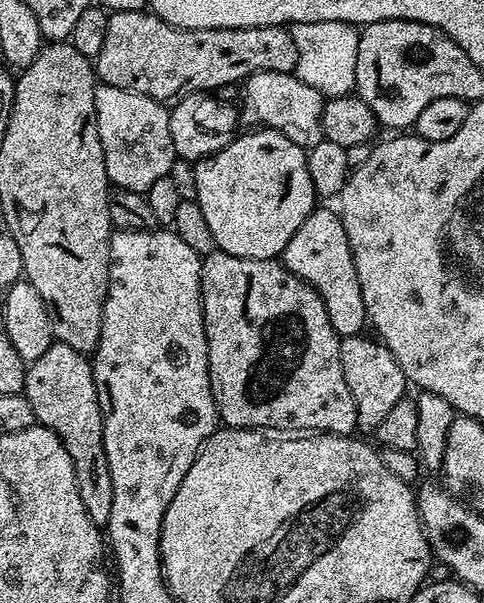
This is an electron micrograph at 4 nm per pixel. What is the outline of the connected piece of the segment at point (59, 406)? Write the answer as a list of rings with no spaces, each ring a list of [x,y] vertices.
[[[55,341],[49,346],[47,353],[43,353],[43,357],[39,357],[34,363],[28,364],[23,394],[27,397],[27,401],[31,401],[31,407],[35,409],[37,423],[54,431],[63,441],[63,445],[73,462],[79,497],[83,501],[83,509],[87,509],[87,517],[91,517],[91,521],[97,528],[108,528],[115,489],[107,463],[107,449],[103,445],[103,425],[105,424],[103,399],[93,376],[92,362],[82,352],[71,349],[71,345]]]

